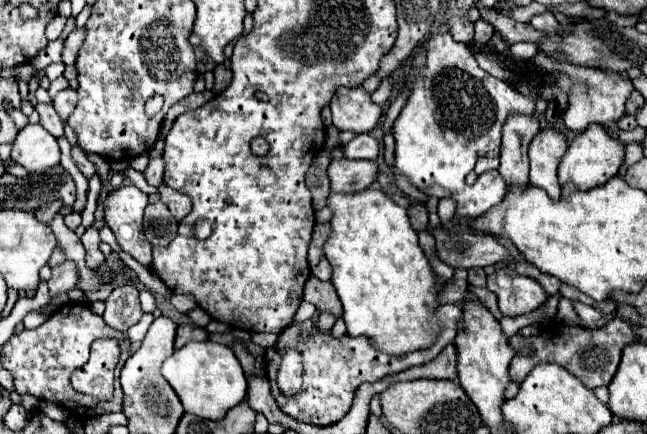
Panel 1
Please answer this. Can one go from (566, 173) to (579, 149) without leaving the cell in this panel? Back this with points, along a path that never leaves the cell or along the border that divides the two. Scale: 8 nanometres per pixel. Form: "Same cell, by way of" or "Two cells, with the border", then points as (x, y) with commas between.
Same cell, by way of (570, 161)

